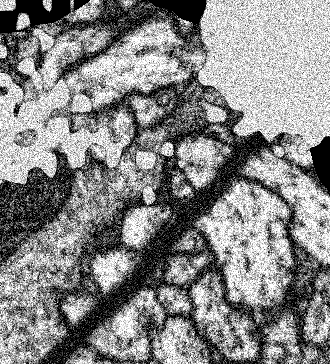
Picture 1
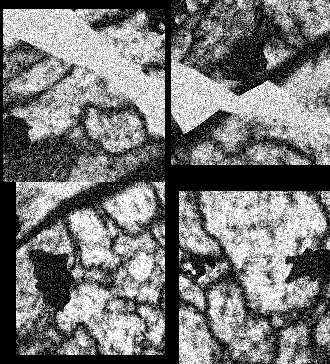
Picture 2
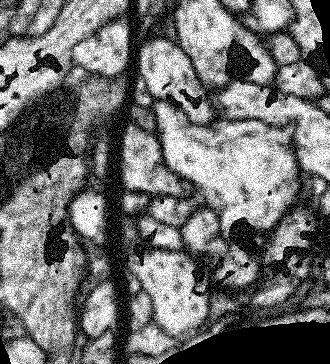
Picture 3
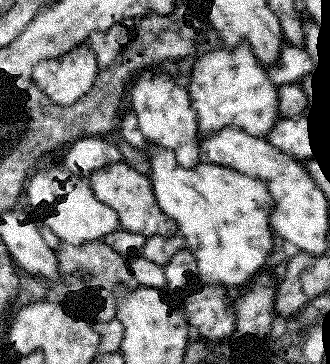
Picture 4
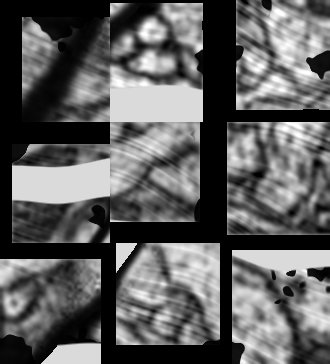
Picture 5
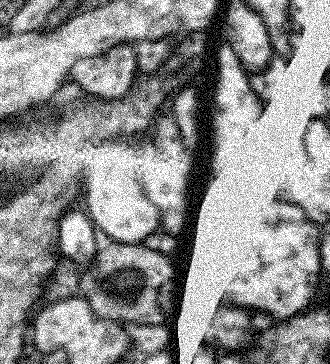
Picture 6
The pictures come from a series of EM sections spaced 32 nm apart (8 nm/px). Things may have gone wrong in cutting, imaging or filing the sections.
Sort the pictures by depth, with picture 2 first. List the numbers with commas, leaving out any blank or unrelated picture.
2, 1, 4, 3, 6, 5

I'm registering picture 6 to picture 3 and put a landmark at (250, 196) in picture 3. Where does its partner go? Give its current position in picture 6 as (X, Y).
(267, 282)

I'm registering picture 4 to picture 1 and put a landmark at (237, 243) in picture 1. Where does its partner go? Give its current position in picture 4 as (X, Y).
(209, 231)

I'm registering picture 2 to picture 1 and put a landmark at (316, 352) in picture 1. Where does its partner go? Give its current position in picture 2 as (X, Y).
(329, 351)

